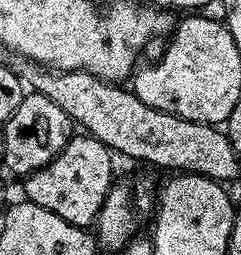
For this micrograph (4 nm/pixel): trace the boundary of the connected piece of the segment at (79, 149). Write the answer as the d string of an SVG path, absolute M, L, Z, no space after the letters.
M85 133L75 134L52 162L25 176L25 198L40 205L40 209L48 209L48 213L56 213L56 217L64 217L64 221L72 225L89 228L101 213L101 207L116 179L114 163L110 158L110 148L99 139Z

